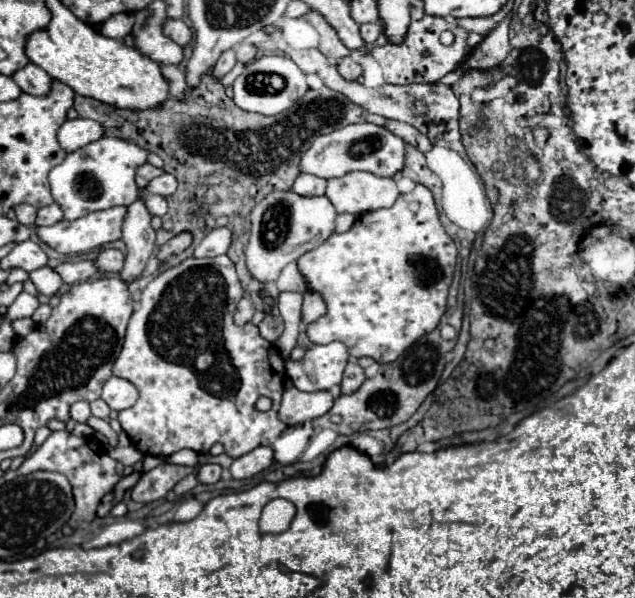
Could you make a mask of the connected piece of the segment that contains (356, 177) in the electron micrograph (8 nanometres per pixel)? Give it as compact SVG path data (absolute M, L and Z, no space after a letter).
M349 172L341 178L331 178L325 196L339 214L363 214L393 206L399 190L391 178L369 172Z

